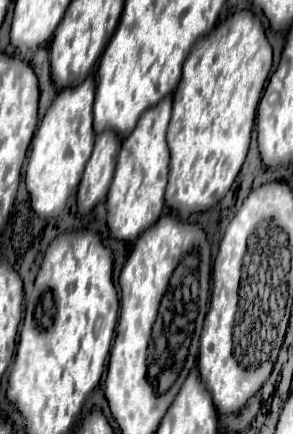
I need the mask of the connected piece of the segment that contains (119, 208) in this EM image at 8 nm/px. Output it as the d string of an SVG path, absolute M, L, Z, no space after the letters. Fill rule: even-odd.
M171 95L163 97L155 107L151 107L151 111L139 119L131 135L121 143L115 177L107 193L107 227L119 241L133 243L147 227L151 227L151 223L155 223L155 219L159 219L163 211L163 193L169 169L169 151L165 143L169 117Z

